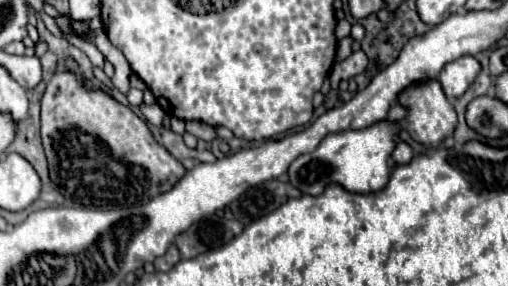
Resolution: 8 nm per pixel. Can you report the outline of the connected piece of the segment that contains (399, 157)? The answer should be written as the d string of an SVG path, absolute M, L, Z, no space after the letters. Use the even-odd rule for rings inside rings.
M400 140L396 143L391 156L396 164L406 164L412 160L414 153L407 143Z

